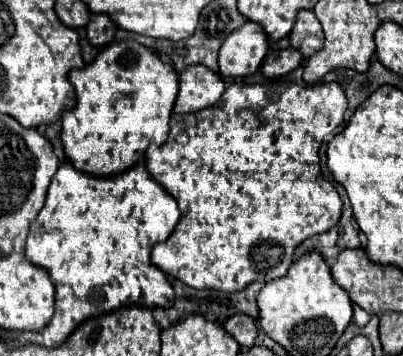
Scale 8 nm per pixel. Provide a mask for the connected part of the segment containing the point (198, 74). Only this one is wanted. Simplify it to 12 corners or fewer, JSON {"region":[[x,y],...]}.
{"region":[[203,64],[179,74],[175,114],[219,102],[225,82]]}

